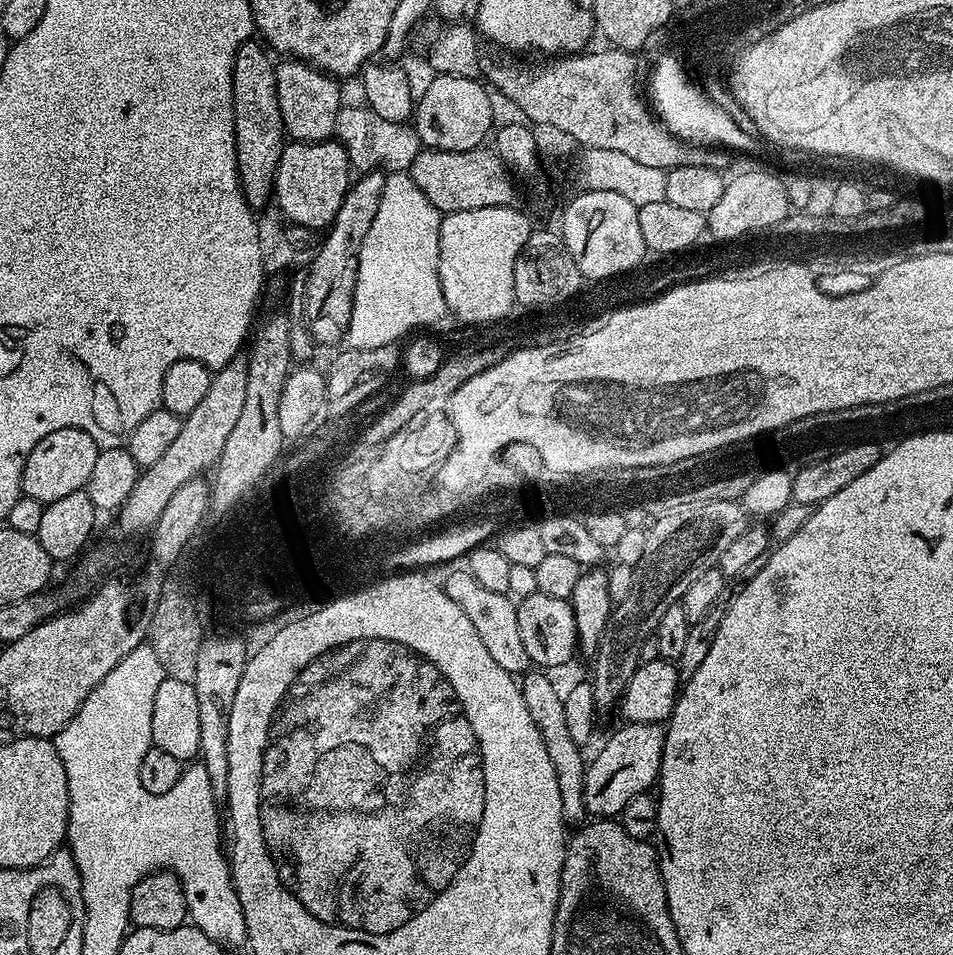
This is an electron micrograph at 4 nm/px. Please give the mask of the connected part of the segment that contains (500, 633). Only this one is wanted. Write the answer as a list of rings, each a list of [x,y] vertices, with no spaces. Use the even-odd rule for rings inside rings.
[[[464,566],[454,569],[445,580],[442,580],[442,587],[446,598],[456,603],[466,613],[466,618],[470,618],[482,646],[486,646],[490,658],[494,658],[494,662],[498,662],[502,670],[513,674],[529,671],[530,661],[526,654],[526,646],[522,642],[522,634],[518,631],[517,601],[508,592],[489,590],[482,586],[482,582],[471,576]]]

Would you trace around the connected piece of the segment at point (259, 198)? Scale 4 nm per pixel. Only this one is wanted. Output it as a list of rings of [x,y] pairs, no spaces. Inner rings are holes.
[[[255,39],[246,40],[242,46],[238,46],[238,54],[232,67],[236,162],[240,175],[240,189],[243,190],[244,198],[253,210],[260,210],[267,200],[269,203],[273,199],[278,162],[286,143],[282,110],[278,110],[276,64],[268,61],[267,55],[269,56],[269,53],[263,43]]]

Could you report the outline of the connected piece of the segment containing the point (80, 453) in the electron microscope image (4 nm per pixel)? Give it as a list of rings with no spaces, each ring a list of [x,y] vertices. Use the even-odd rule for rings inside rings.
[[[67,428],[66,430],[54,430],[54,434],[46,434],[30,450],[26,458],[26,466],[22,470],[22,478],[18,482],[21,493],[34,498],[39,504],[58,502],[58,498],[66,498],[66,494],[87,489],[88,479],[94,471],[94,462],[98,458],[100,447],[86,434],[86,430]]]

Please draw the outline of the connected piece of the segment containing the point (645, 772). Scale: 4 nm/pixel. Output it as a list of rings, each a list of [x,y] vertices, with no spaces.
[[[625,723],[600,749],[596,757],[587,761],[584,769],[584,811],[592,818],[616,818],[638,794],[648,792],[659,781],[662,750],[664,749],[664,728],[660,724],[630,724]]]

